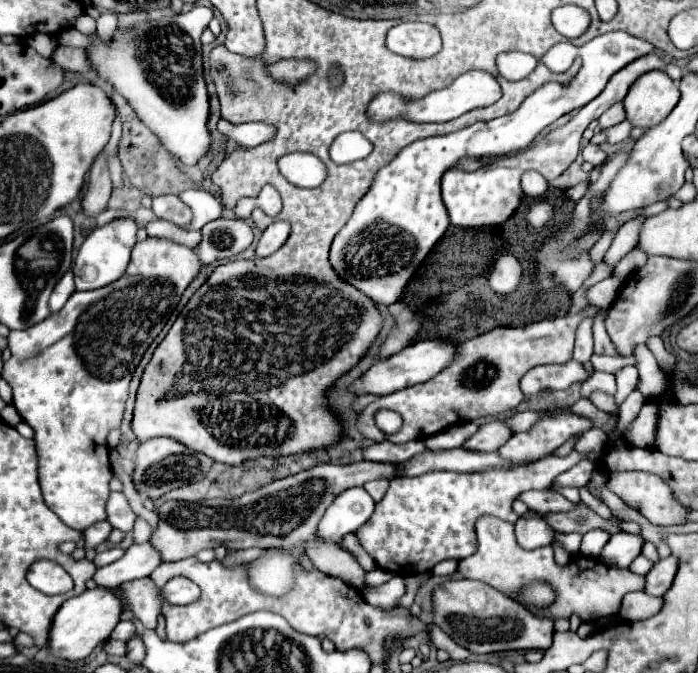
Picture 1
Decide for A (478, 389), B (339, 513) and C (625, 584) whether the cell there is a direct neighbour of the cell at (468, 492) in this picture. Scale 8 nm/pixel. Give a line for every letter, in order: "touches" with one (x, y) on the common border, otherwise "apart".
A: apart
B: touches (367, 519)
C: touches (475, 530)

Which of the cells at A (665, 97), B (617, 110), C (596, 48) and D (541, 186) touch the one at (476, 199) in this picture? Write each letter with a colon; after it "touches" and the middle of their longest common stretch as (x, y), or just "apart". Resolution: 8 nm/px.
A: touches (640, 76)
B: touches (608, 108)
C: touches (614, 74)
D: touches (525, 173)

